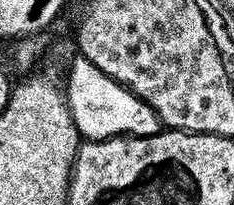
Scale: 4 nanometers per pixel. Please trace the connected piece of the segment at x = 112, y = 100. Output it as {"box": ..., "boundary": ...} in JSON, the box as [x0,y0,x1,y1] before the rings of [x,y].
{"box":[71,60,159,140],"boundary":[[[77,60],[73,66],[73,90],[71,86],[71,109],[82,139],[100,140],[118,136],[148,138],[159,130],[156,112],[127,87],[121,86],[109,74],[99,72],[90,62]]]}

